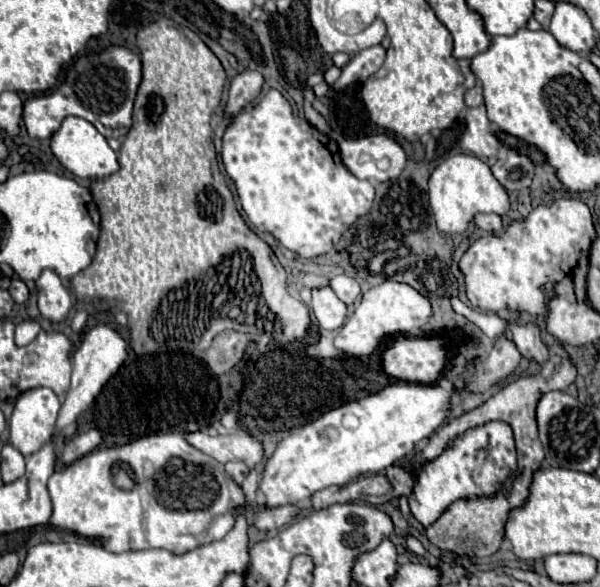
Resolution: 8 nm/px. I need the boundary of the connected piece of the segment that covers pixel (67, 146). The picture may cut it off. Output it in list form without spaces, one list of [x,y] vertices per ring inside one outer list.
[[[67,117],[59,131],[51,137],[51,151],[53,155],[61,161],[61,165],[65,169],[69,169],[73,175],[77,177],[87,177],[87,179],[95,179],[95,177],[105,177],[111,175],[119,169],[117,163],[117,155],[115,151],[107,145],[107,139],[85,119],[79,117]]]

